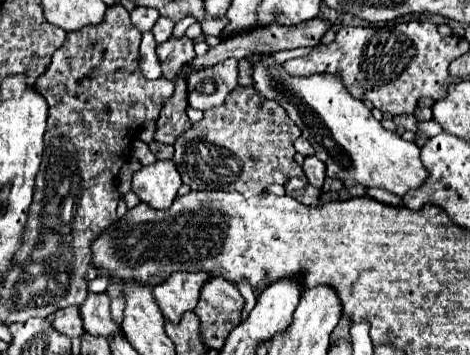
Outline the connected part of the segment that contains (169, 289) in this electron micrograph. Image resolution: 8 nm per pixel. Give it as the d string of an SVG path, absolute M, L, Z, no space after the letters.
M177 271L175 275L171 275L171 279L167 279L167 283L161 283L159 287L155 287L153 289L153 297L155 297L163 317L167 321L171 321L171 323L179 323L179 319L187 311L195 309L197 299L199 299L199 291L201 291L205 281L207 281L207 275L203 275L203 273L183 273L183 271Z

